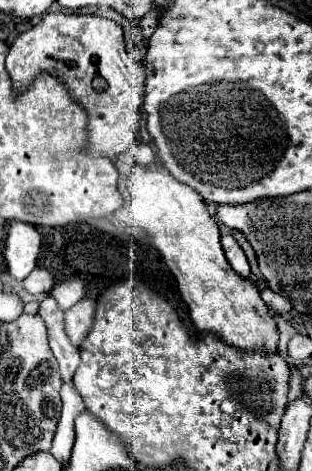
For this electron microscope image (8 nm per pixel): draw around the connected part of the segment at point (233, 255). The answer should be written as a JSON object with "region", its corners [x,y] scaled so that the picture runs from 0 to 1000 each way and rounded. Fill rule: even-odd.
{"region":[[[728,497],[728,501],[715,501],[715,505],[708,505],[708,518],[715,518],[721,544],[728,544],[734,561],[747,565],[747,573],[753,573],[766,586],[792,590],[792,586],[798,586],[798,577],[804,577],[804,569],[798,569],[798,556],[792,556],[785,535],[779,535],[779,531],[772,531],[772,522],[760,518],[760,510],[753,510],[740,497]]]}

